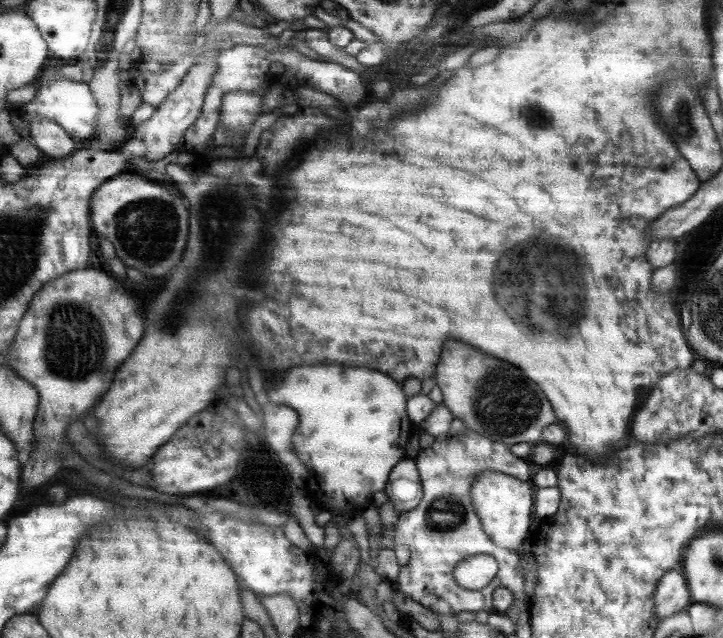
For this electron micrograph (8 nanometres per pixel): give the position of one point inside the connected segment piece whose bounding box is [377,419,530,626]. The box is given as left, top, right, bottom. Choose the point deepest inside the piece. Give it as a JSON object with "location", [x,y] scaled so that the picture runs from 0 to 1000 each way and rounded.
{"location":[614,829]}

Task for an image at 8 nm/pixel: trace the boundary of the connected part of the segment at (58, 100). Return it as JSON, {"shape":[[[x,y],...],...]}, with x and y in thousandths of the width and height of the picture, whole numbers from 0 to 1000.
{"shape":[[[72,91],[66,97],[66,103],[64,103],[57,122],[53,125],[53,150],[50,150],[50,157],[22,168],[19,197],[40,204],[41,191],[47,190],[50,182],[62,182],[80,190],[105,219],[122,219],[122,216],[129,219],[133,215],[136,176],[138,176],[133,146],[130,146],[124,130],[89,122],[86,119],[86,102],[91,102],[89,92]]]}

